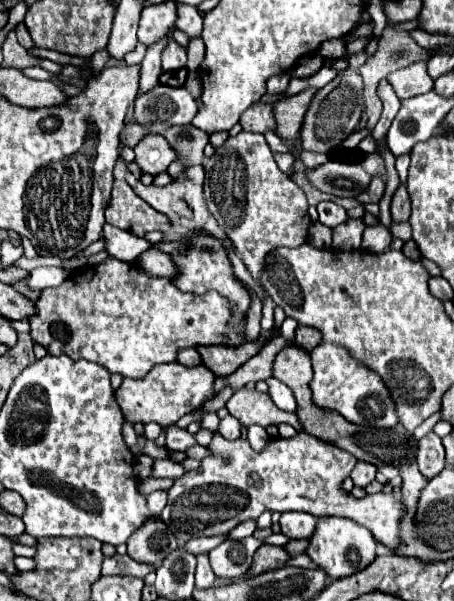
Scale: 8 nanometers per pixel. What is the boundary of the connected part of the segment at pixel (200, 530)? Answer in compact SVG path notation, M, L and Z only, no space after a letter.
M215 432L207 448L211 454L201 460L197 476L189 476L187 472L167 490L169 502L161 512L161 520L171 528L179 544L199 536L227 534L245 520L257 520L263 512L287 510L309 512L317 518L345 516L369 528L381 544L389 548L399 544L397 524L403 514L401 502L393 494L382 492L367 494L361 500L345 492L341 484L358 460L335 444L307 432L297 432L293 438L269 440L261 452L255 452L247 438L227 440Z

